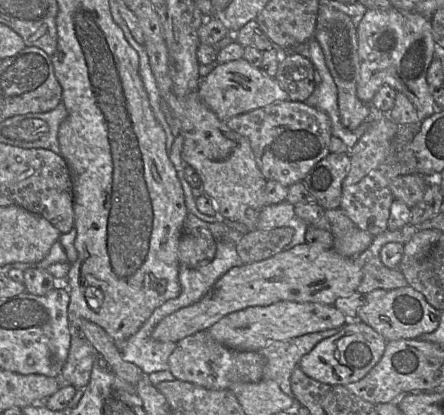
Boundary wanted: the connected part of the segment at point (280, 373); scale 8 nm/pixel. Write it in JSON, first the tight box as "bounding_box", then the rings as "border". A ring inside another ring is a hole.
{"bounding_box":[259,329,338,397],"border":[[[328,329],[286,341],[269,343],[259,351],[266,360],[262,379],[275,381],[283,393],[293,397],[291,374],[294,368],[320,341],[333,336],[338,330]]]}

